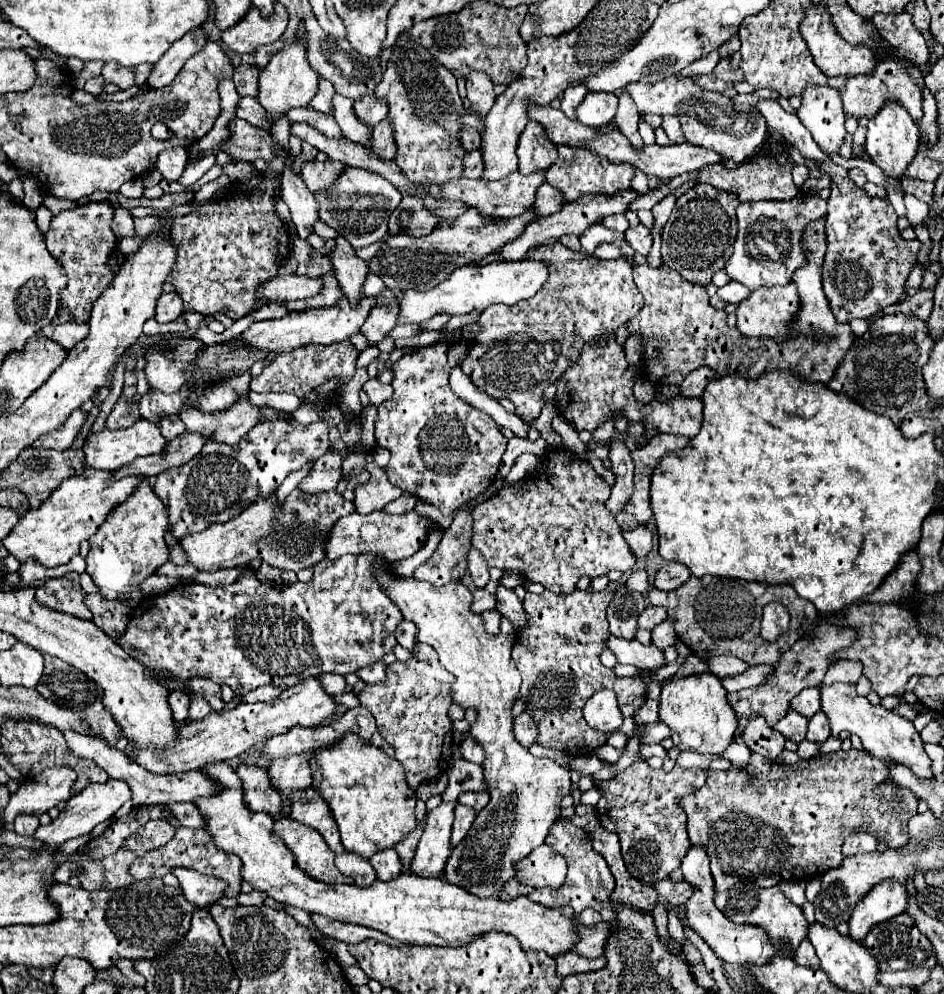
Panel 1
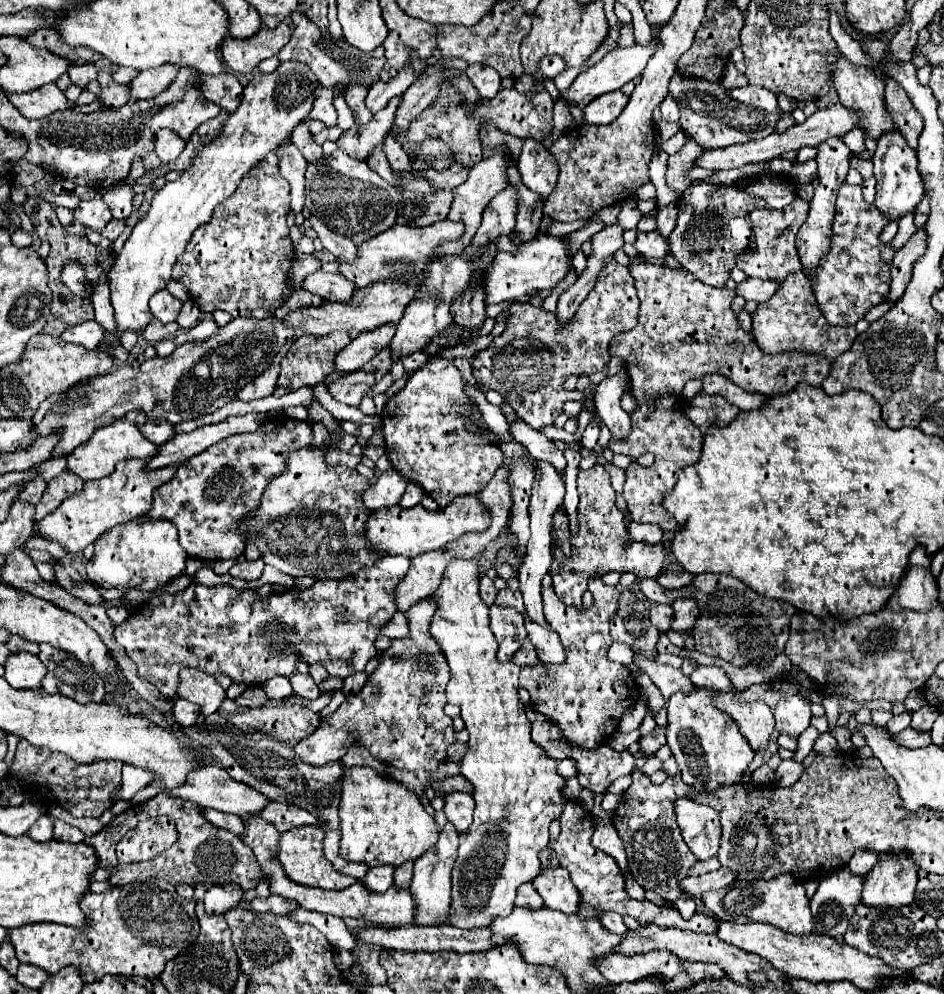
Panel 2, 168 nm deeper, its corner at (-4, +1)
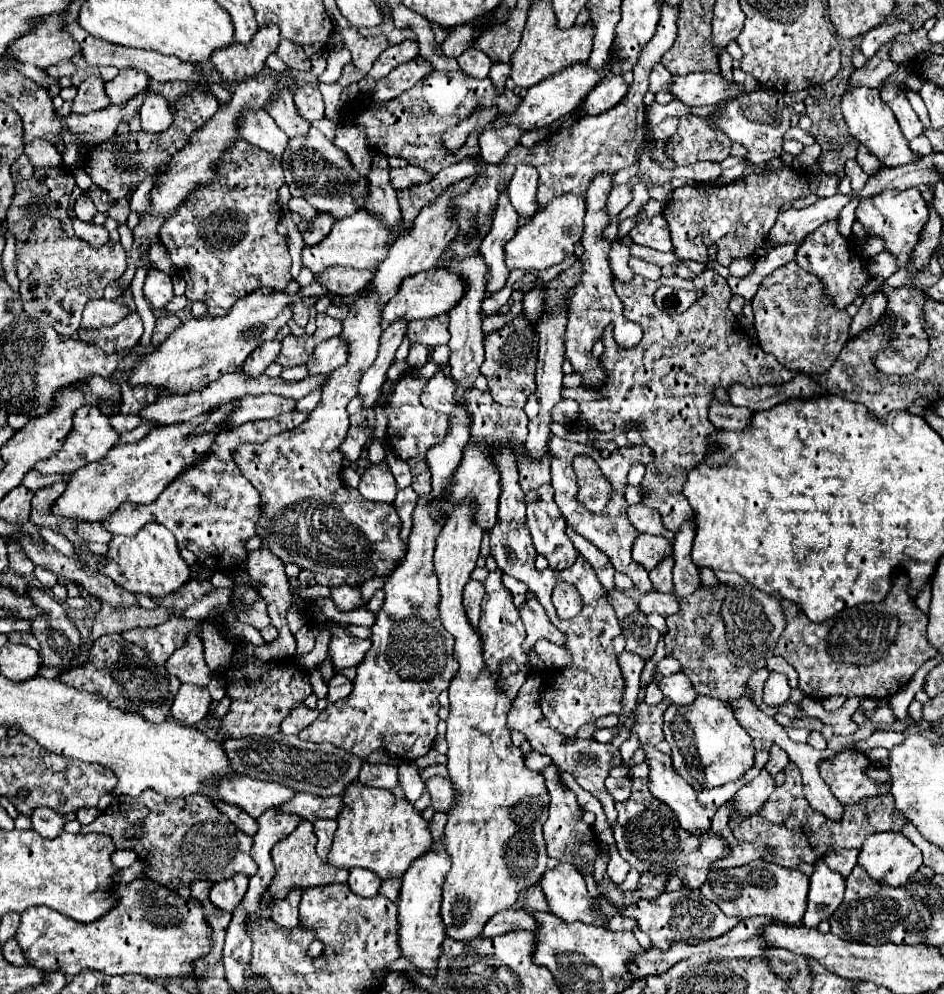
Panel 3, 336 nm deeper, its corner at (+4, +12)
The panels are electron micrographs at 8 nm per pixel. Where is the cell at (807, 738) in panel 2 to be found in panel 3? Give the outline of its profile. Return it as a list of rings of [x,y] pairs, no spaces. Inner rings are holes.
[[[776,743],[772,745],[772,749],[770,749],[770,761],[766,763],[766,769],[772,773],[772,775],[776,775],[778,771],[782,771],[782,769],[786,769],[786,765],[790,763],[790,759],[788,759],[788,753],[786,751],[782,751]]]

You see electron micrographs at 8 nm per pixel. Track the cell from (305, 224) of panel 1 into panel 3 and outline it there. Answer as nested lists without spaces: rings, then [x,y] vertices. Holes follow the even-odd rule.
[[[266,111],[246,113],[246,125],[242,125],[242,139],[272,153],[276,159],[282,159],[288,145],[286,133],[274,123],[274,119]]]

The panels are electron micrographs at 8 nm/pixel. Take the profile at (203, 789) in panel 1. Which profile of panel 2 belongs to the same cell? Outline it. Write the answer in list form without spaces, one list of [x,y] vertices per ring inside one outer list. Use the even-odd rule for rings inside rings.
[[[206,764],[206,766],[196,768],[194,772],[188,774],[188,780],[186,780],[184,786],[178,786],[178,788],[170,790],[168,794],[180,796],[184,800],[190,800],[190,802],[194,802],[194,804],[198,804],[202,808],[214,808],[214,810],[220,810],[220,812],[236,814],[240,818],[258,816],[262,812],[262,808],[266,808],[266,804],[270,802],[258,790],[254,790],[254,788],[242,784],[242,782],[232,780],[224,768],[214,766],[214,764]]]

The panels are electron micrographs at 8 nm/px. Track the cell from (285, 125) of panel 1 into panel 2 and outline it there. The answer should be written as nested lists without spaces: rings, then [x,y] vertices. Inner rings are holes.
[[[274,152],[267,154],[242,179],[238,190],[230,200],[224,200],[218,208],[214,208],[214,216],[210,222],[196,228],[194,236],[186,244],[184,254],[176,260],[172,278],[182,282],[192,300],[200,306],[204,314],[212,314],[214,310],[224,310],[232,318],[250,316],[250,318],[272,318],[274,312],[288,300],[288,270],[294,260],[294,246],[288,236],[286,216],[290,210],[290,184],[278,172],[278,158]]]

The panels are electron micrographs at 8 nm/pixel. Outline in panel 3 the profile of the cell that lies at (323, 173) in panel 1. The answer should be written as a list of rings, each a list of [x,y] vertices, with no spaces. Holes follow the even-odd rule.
[[[282,89],[282,93],[278,93],[278,97],[274,97],[274,105],[270,105],[268,115],[280,125],[280,129],[288,137],[304,135],[310,129],[310,123],[300,117],[298,107],[294,105],[294,99],[290,93],[286,93],[286,89]]]

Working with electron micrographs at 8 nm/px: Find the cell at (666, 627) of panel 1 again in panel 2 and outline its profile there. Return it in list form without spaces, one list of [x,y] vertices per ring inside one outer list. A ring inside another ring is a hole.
[[[678,598],[672,604],[674,608],[674,620],[672,620],[672,630],[676,632],[684,632],[688,630],[694,620],[698,618],[698,606],[694,598]]]

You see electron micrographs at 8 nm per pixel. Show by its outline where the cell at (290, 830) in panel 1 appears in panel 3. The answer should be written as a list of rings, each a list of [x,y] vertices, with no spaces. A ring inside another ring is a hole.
[[[300,821],[300,825],[282,841],[278,841],[272,849],[272,859],[276,865],[276,875],[270,885],[270,895],[272,897],[286,897],[286,893],[294,887],[298,889],[308,889],[316,885],[330,885],[330,883],[346,883],[348,879],[348,869],[334,867],[328,863],[322,863],[320,857],[314,851],[316,845],[316,835],[312,831],[310,821]]]

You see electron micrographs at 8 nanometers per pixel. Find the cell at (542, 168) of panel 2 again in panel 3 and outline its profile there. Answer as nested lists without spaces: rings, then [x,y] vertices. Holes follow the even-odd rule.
[[[516,165],[516,173],[508,185],[510,201],[520,215],[534,215],[540,207],[536,203],[538,171],[534,165]]]

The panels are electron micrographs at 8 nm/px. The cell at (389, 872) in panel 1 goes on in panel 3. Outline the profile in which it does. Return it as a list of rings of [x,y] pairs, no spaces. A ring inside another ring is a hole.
[[[362,867],[350,869],[348,887],[360,897],[374,897],[378,893],[380,883],[382,883],[382,879],[374,871],[368,871],[368,869],[362,869]]]

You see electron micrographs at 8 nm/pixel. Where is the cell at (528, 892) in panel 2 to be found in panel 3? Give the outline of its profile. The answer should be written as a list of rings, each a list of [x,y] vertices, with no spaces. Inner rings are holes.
[[[532,885],[532,887],[520,891],[518,907],[530,907],[530,909],[536,909],[536,911],[548,911],[544,893],[542,893],[542,889],[538,885]]]

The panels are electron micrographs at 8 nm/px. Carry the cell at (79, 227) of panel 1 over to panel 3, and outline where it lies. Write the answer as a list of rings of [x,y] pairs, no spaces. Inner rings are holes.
[[[90,191],[80,193],[80,197],[74,203],[74,213],[76,213],[76,217],[80,217],[84,221],[90,221],[96,215],[96,207],[94,207],[94,203],[90,199]]]

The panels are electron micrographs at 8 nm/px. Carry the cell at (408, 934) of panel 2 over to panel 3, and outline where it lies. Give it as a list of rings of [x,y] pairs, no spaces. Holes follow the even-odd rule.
[[[508,909],[496,913],[482,929],[480,937],[498,937],[514,929],[536,929],[536,921],[530,913],[522,909]]]

